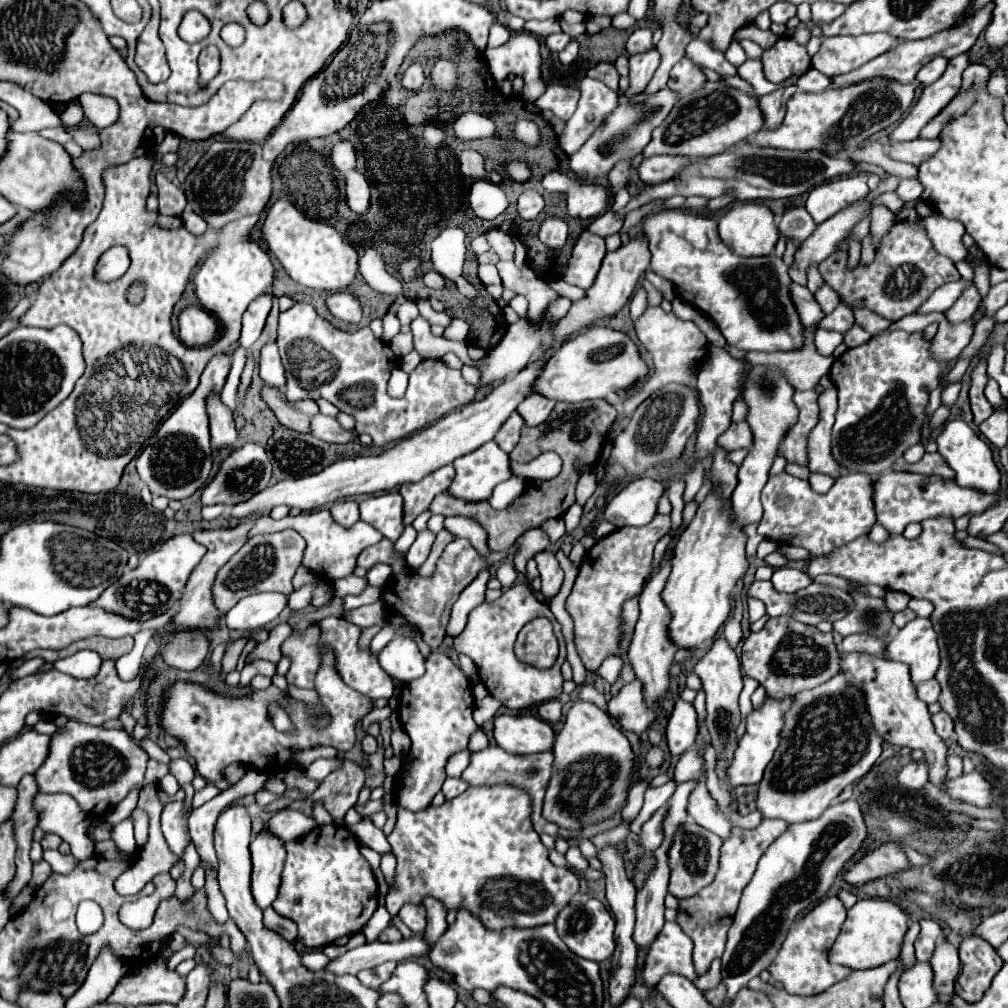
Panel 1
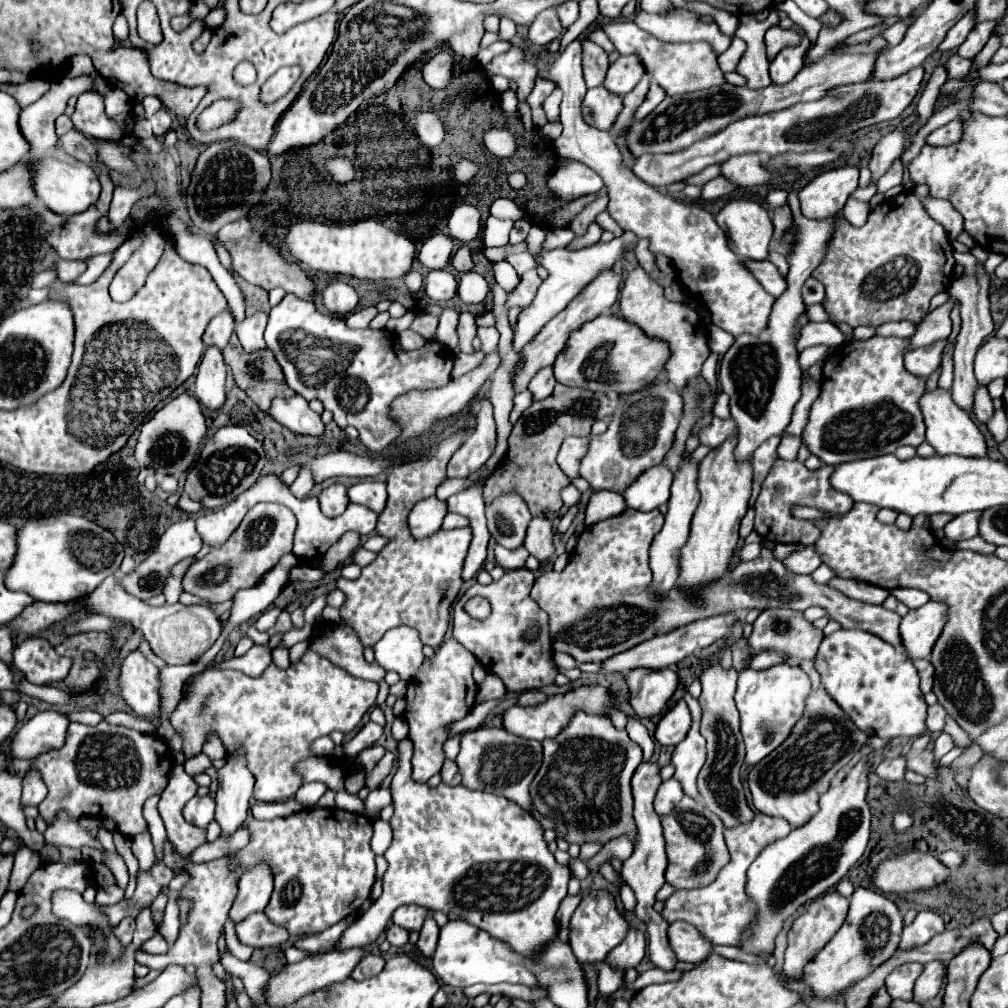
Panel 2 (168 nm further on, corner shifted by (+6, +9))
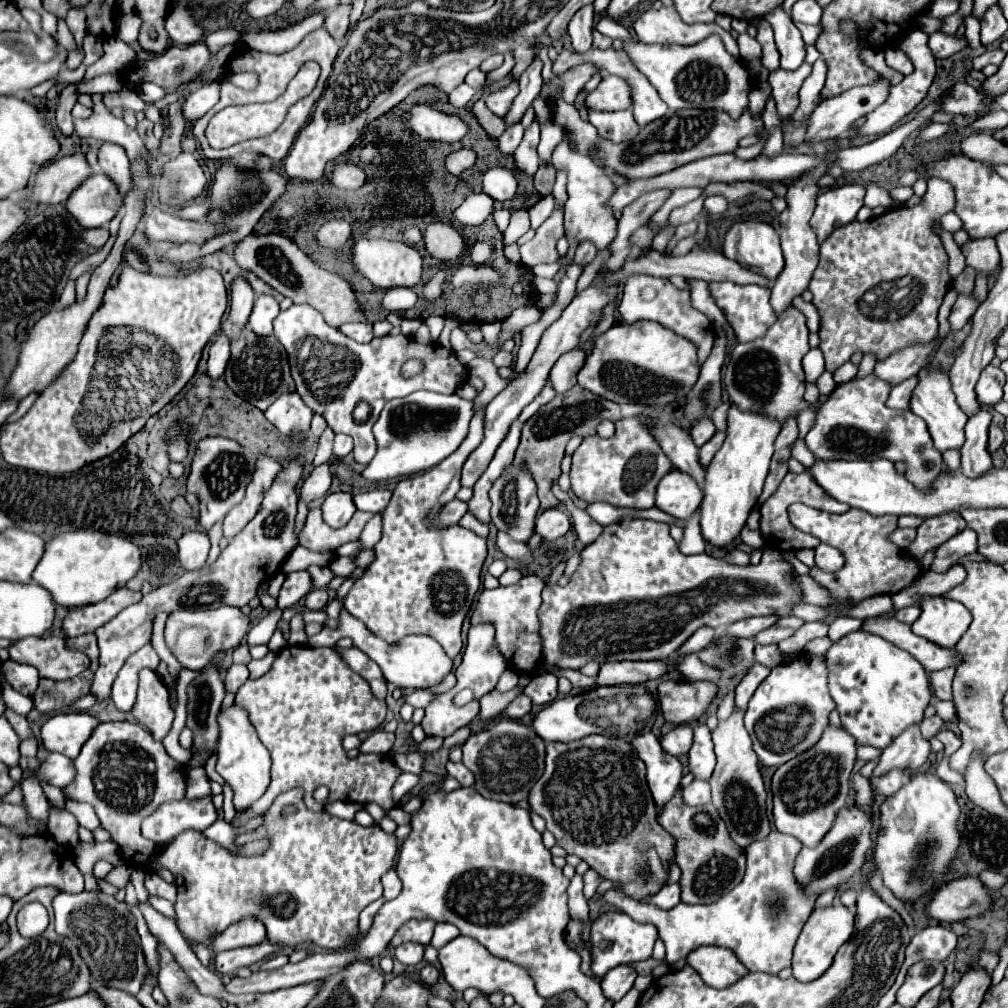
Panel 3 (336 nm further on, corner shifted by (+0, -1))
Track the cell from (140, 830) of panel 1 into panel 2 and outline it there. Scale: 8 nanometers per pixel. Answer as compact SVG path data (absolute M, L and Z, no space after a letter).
M100 721L96 727L82 725L82 723L70 723L64 747L36 757L30 765L30 771L38 771L42 781L48 787L48 797L38 805L40 817L46 821L46 825L52 825L52 821L56 819L56 815L60 811L66 811L70 819L78 819L82 815L112 817L118 823L118 831L122 835L134 837L134 835L146 831L146 821L142 817L142 803L150 795L164 791L164 787L168 783L170 767L172 767L172 757L168 755L168 751L160 749L158 737L142 735L128 727L110 725L106 721Z

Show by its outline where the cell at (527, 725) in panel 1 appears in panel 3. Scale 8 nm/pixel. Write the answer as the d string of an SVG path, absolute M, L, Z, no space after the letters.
M614 685L614 687L594 687L580 695L566 695L548 703L540 713L534 715L532 729L544 741L570 743L592 733L602 733L608 737L632 739L638 731L644 731L652 721L656 711L654 697L642 685Z

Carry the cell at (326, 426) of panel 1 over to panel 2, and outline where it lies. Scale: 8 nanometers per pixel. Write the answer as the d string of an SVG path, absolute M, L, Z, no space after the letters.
M300 395L290 399L274 399L270 415L300 435L324 435L324 423L316 411L310 409L308 401Z

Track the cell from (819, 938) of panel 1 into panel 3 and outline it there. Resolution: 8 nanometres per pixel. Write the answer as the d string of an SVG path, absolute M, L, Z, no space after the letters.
M830 905L814 909L794 947L794 959L792 959L794 979L802 983L818 979L832 965L836 951L846 943L846 939L850 939L852 931L854 931L854 915L846 907Z

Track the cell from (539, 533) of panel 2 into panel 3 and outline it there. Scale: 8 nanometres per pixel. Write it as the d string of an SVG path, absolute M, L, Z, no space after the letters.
M560 507L544 509L536 517L536 533L542 535L546 543L554 543L558 537L568 533L568 529L570 529L570 515Z

